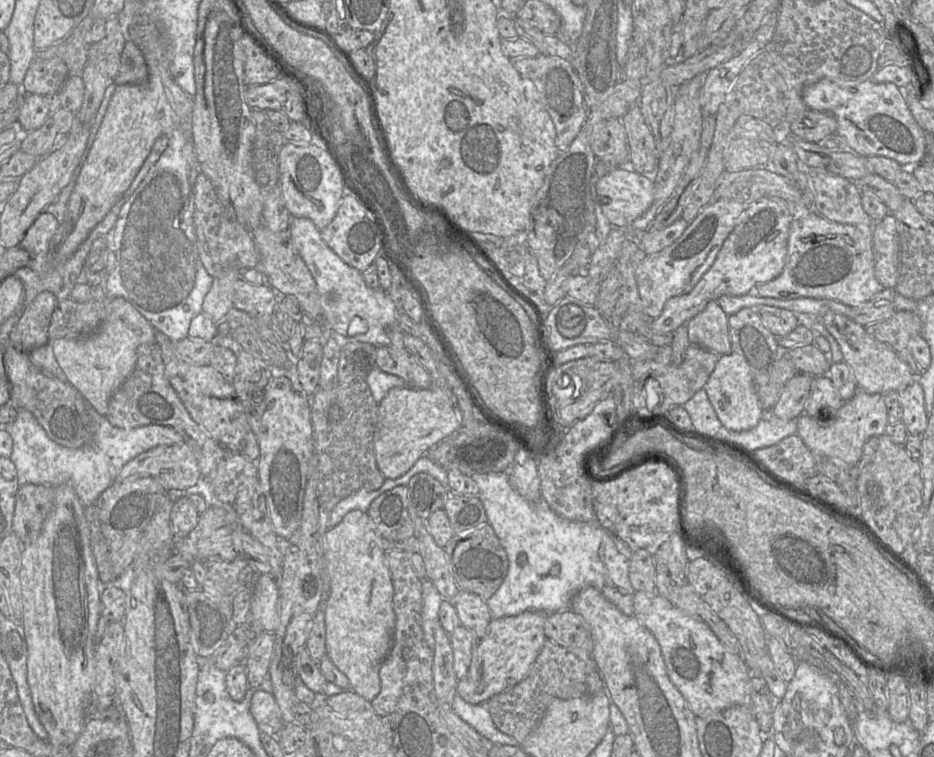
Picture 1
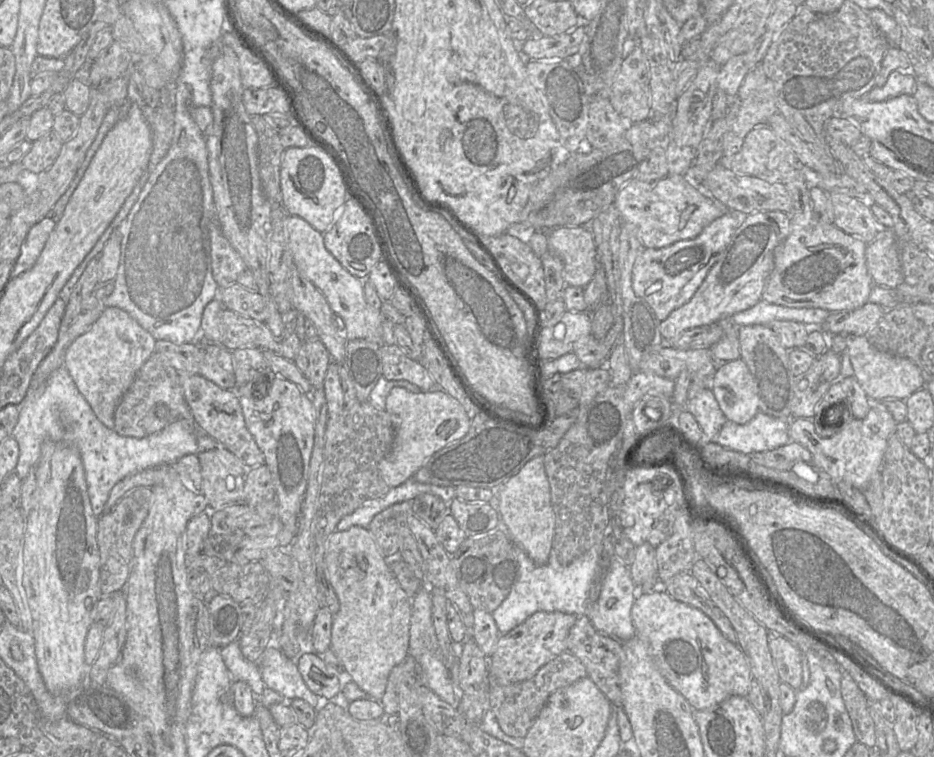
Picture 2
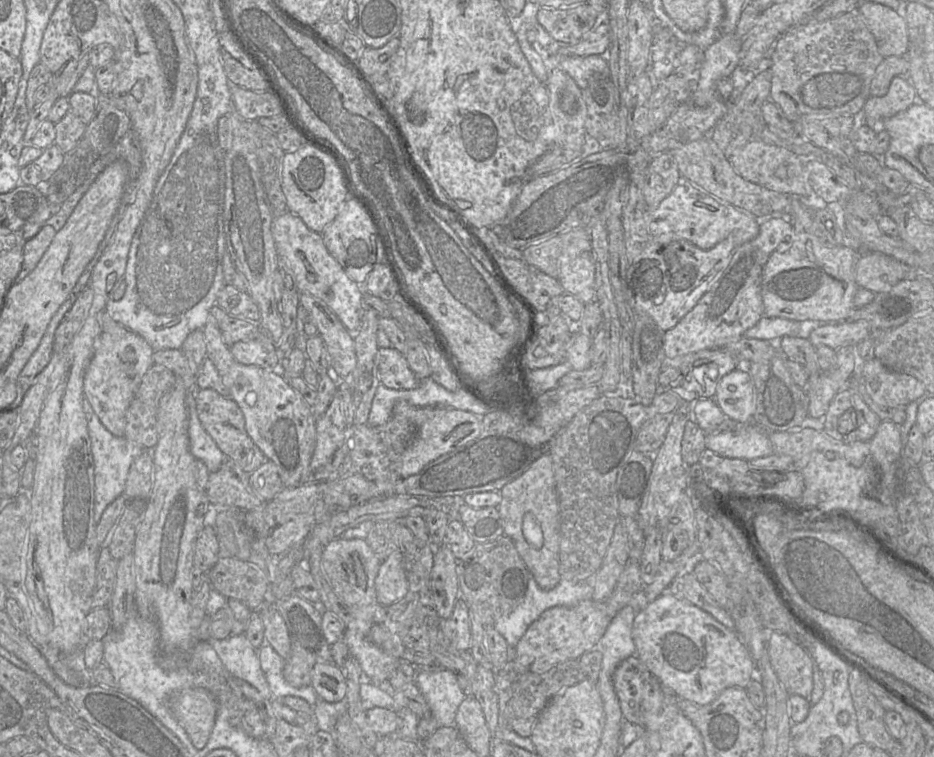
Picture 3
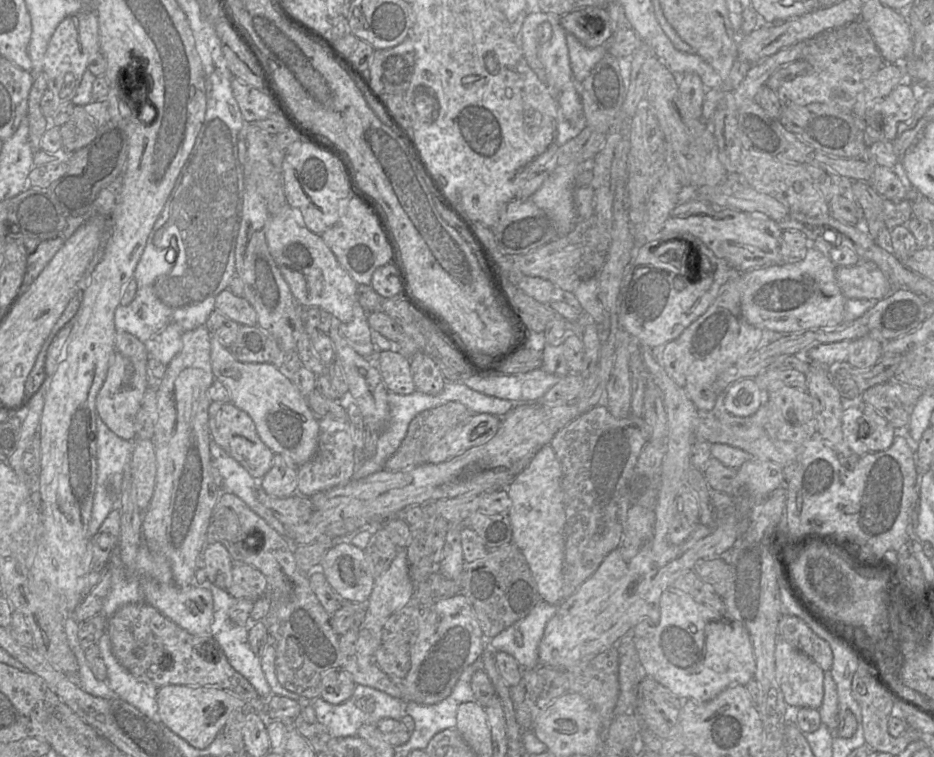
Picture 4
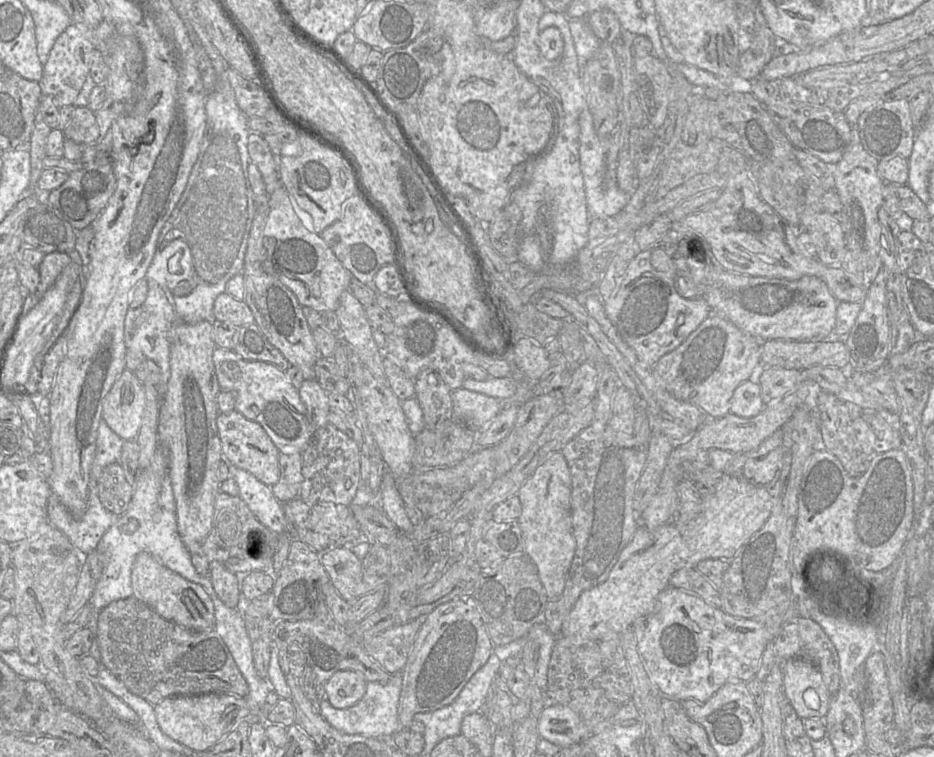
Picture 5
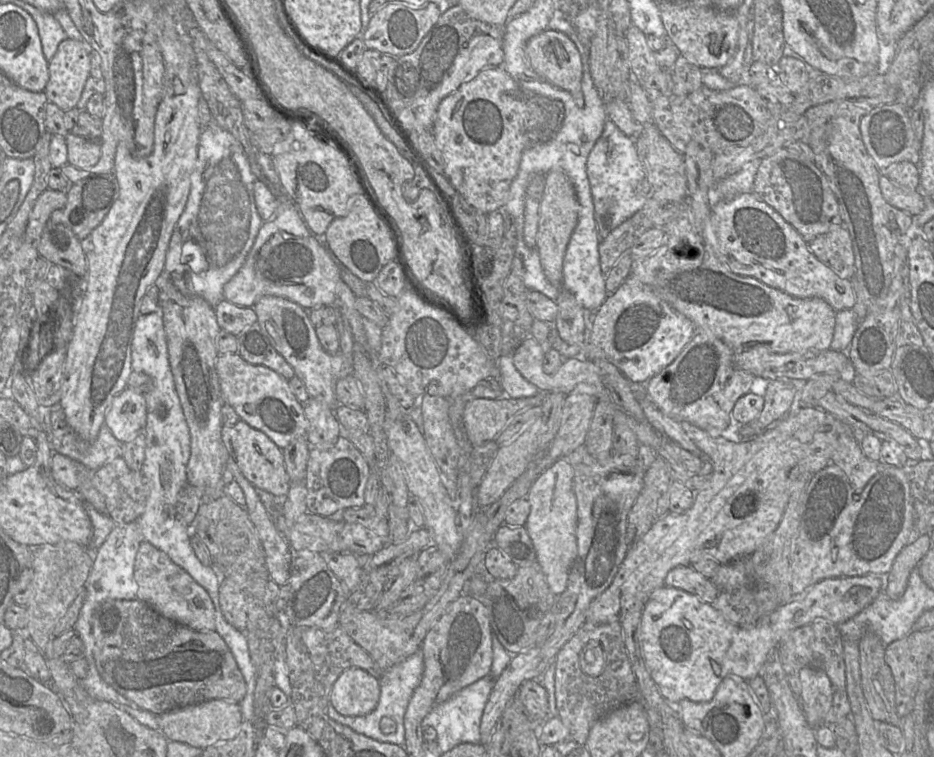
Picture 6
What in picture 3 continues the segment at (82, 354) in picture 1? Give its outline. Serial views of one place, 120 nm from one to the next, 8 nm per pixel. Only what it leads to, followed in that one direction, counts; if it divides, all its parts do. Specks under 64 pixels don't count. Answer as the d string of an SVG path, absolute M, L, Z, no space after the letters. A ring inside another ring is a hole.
M126 329L124 336L102 332L83 381L84 396L105 428L115 436L125 436L126 411L137 391L142 377L153 363L154 350L137 333Z

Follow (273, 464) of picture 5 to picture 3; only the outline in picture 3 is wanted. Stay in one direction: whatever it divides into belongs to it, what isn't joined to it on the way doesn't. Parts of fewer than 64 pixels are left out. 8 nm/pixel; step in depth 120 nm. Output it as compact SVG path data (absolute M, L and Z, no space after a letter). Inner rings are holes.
M196 389L195 402L198 418L221 452L233 459L245 472L251 473L265 460L264 454L248 436L244 415L234 400L213 389Z

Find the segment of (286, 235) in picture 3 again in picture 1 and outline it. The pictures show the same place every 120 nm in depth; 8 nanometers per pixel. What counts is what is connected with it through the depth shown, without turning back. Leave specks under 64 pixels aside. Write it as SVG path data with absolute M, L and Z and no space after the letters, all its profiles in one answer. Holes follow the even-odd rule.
M293 217L289 229L291 239L297 252L309 269L317 288L320 304L326 321L327 336L334 336L342 343L363 342L375 347L391 346L404 348L403 337L405 333L395 323L397 308L386 291L369 288L361 275L361 272L346 264L328 245L322 240L320 230L315 224L305 217Z

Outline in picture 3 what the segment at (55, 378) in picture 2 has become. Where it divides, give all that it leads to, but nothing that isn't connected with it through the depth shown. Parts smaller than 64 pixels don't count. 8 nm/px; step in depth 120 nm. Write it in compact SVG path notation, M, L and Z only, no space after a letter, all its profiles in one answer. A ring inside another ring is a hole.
M190 388L185 398L185 405L187 408L188 420L189 420L188 424L189 447L195 459L202 460L207 466L210 473L216 472L222 464L222 461L224 459L224 454L221 452L221 450L218 448L213 439L209 436L209 434L205 431L198 418L196 402L195 402L196 389L198 388ZM83 398L83 410L87 418L88 433L91 442L91 452L94 462L95 477L95 503L94 520L99 522L105 508L120 495L124 495L125 483L129 468L133 460L144 450L141 445L127 439L125 436L118 437L110 433L101 423L88 399Z

